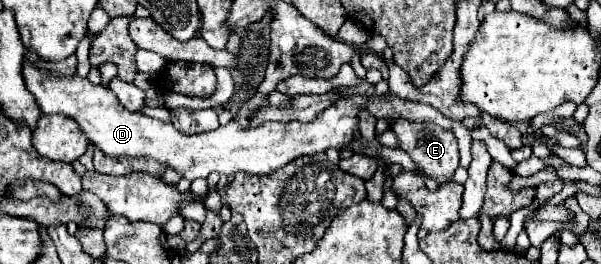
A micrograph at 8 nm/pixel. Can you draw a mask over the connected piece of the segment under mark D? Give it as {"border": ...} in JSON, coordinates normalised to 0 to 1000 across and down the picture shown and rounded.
{"border":[[[40,242],[40,303],[43,333],[57,356],[67,417],[73,432],[106,432],[133,470],[146,530],[173,576],[180,598],[256,598],[276,636],[293,644],[303,674],[316,689],[326,674],[346,674],[346,659],[363,652],[373,667],[389,667],[393,652],[413,659],[446,659],[459,636],[469,636],[483,606],[499,591],[519,591],[526,576],[539,576],[546,561],[572,561],[576,545],[592,530],[592,500],[599,477],[599,424],[606,417],[606,364],[582,364],[579,379],[566,379],[556,402],[542,409],[529,447],[499,470],[486,455],[486,470],[446,462],[429,485],[403,485],[389,455],[376,477],[366,477],[353,500],[333,508],[303,508],[286,470],[256,455],[243,432],[213,424],[200,409],[200,386],[180,333],[170,318],[156,326],[146,295],[106,295],[106,288],[80,288],[53,242]]]}

